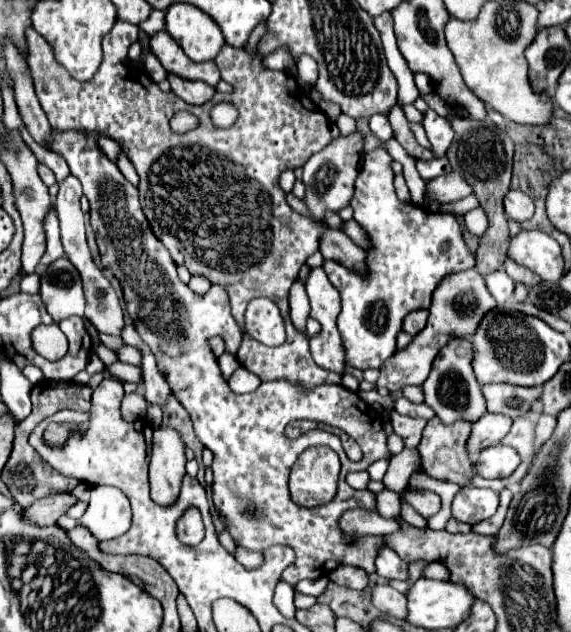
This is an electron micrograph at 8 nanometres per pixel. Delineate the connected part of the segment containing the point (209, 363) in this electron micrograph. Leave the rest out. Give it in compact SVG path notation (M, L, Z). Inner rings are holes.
M53 130L49 150L63 156L71 174L83 184L83 194L91 204L89 214L91 226L97 232L101 264L119 280L135 330L155 354L157 368L169 382L173 396L189 412L197 438L215 454L213 502L235 544L259 552L273 544L289 544L297 558L295 566L285 570L281 580L293 586L305 578L327 576L339 564L359 566L367 574L375 572L373 556L377 554L377 544L383 544L383 538L367 536L353 544L345 544L337 520L351 508L375 510L373 494L369 490L349 488L345 476L349 474L349 468L351 472L359 472L367 470L371 462L379 458L389 458L379 414L375 414L357 392L339 384L321 384L305 390L289 380L271 380L261 382L251 394L233 394L207 344L211 336L243 336L243 330L239 330L239 324L231 316L225 288L211 286L205 296L197 296L181 284L173 258L165 252L165 246L155 240L145 214L141 212L137 188L127 182L117 164L101 152L95 138L79 130ZM299 418L327 422L329 426L347 432L363 450L361 462L347 460L340 438L321 429L310 430L289 440L283 430L291 420ZM318 445L333 448L341 458L338 490L329 504L323 504L321 508L305 508L295 504L289 496L289 470L305 448Z

